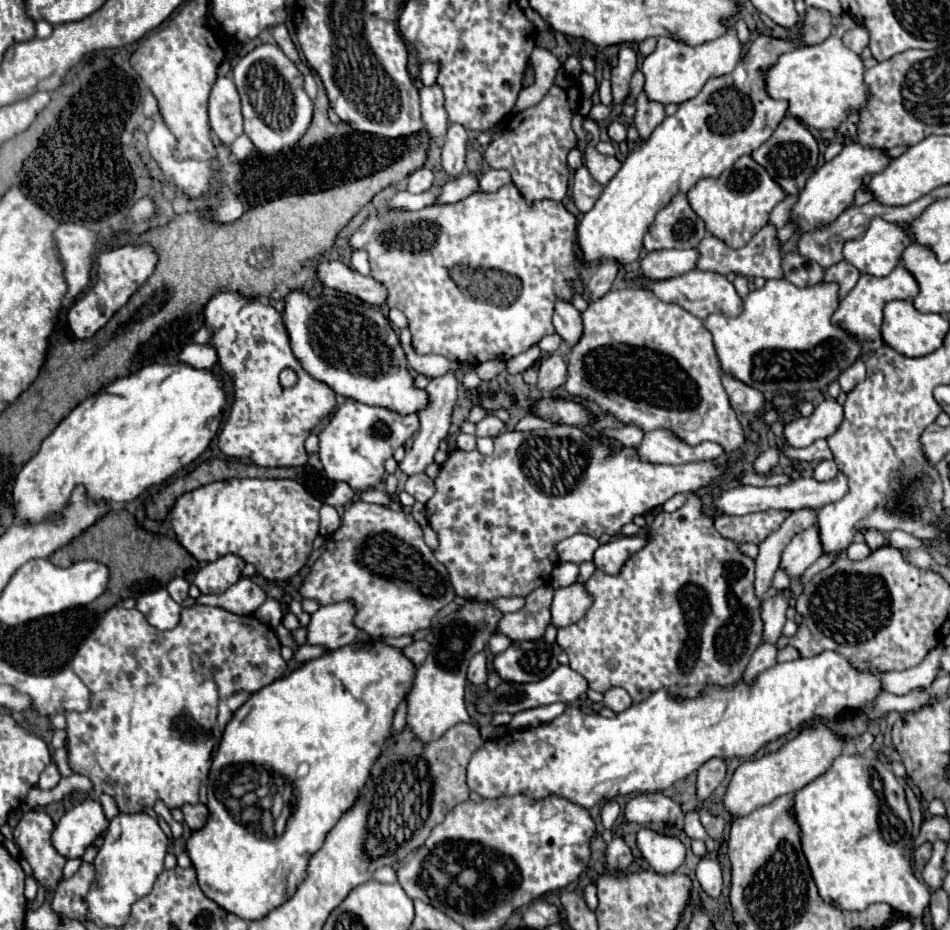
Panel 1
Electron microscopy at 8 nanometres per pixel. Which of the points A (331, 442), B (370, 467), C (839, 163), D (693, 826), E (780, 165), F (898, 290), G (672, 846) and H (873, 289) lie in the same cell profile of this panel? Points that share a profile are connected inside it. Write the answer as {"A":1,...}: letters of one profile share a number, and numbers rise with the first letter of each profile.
{"A":1,"B":1,"C":2,"D":3,"E":4,"F":5,"G":6,"H":5}

